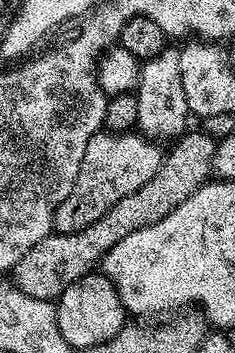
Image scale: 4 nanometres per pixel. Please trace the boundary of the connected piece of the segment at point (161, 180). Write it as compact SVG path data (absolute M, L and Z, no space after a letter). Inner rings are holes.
M203 129L192 130L185 130L184 134L171 144L172 155L171 151L165 154L164 163L158 173L154 173L154 177L150 177L150 181L146 181L142 189L122 197L122 201L106 209L106 213L102 213L102 217L98 217L94 225L86 225L86 229L78 229L78 233L69 235L53 233L38 245L34 245L34 249L30 249L30 253L26 253L16 263L16 287L22 289L22 293L30 293L30 297L49 301L59 299L64 290L74 285L74 281L89 274L104 255L110 253L110 249L114 249L118 241L122 241L122 237L130 237L130 233L146 229L146 225L154 225L154 221L162 221L166 213L178 209L178 205L182 205L186 197L190 197L209 182L217 140L210 138Z

